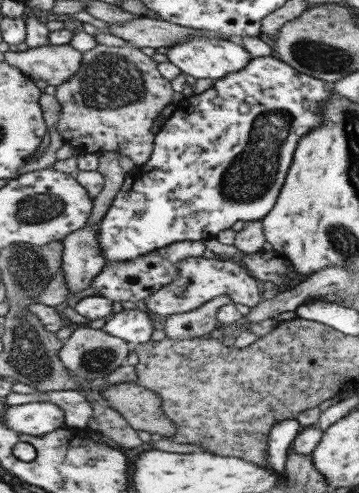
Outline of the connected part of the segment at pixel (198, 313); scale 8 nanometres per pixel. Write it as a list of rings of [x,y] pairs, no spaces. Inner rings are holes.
[[[217,296],[195,310],[169,315],[163,321],[163,330],[160,332],[160,336],[171,340],[185,340],[215,333],[220,328],[215,314],[219,307],[228,304],[231,304],[231,300],[227,296]]]

